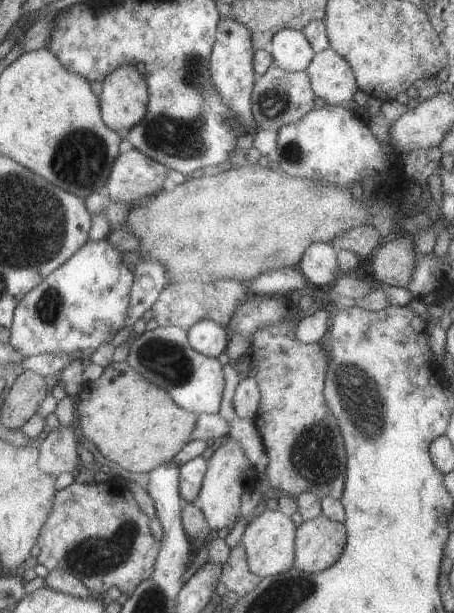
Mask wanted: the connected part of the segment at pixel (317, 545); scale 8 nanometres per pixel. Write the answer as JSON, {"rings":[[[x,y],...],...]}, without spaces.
{"rings":[[[320,515],[296,527],[292,568],[307,573],[322,572],[334,564],[345,545],[345,526]]]}

